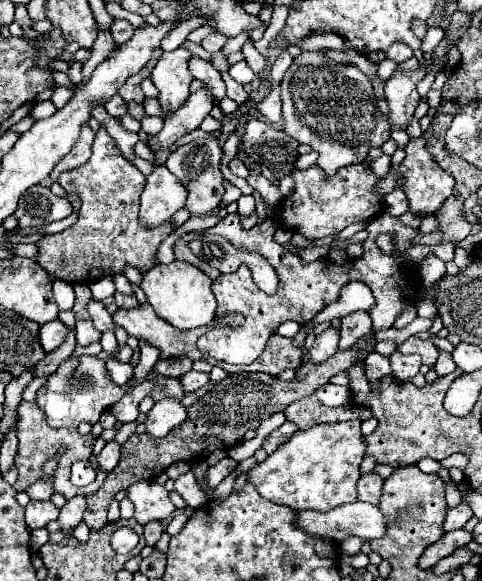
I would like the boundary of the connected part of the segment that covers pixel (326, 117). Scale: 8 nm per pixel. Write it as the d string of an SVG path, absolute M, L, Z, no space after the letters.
M304 52L286 70L280 88L284 132L318 152L316 166L328 176L344 166L362 164L370 148L380 148L390 138L390 124L376 106L372 84L356 66L336 64L322 52Z

